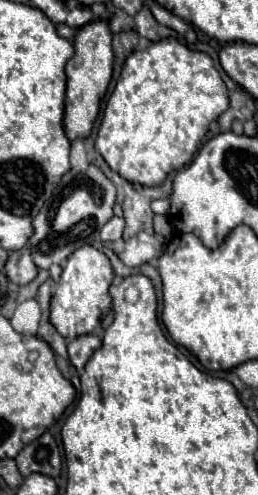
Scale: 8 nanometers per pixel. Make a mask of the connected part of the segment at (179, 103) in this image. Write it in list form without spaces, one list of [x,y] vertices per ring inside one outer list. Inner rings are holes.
[[[175,38],[159,40],[147,50],[131,52],[131,56],[125,60],[117,86],[107,100],[95,148],[111,166],[111,170],[125,180],[143,186],[159,186],[171,170],[179,170],[191,162],[209,130],[209,124],[229,108],[227,98],[227,86],[207,54],[193,52]]]

